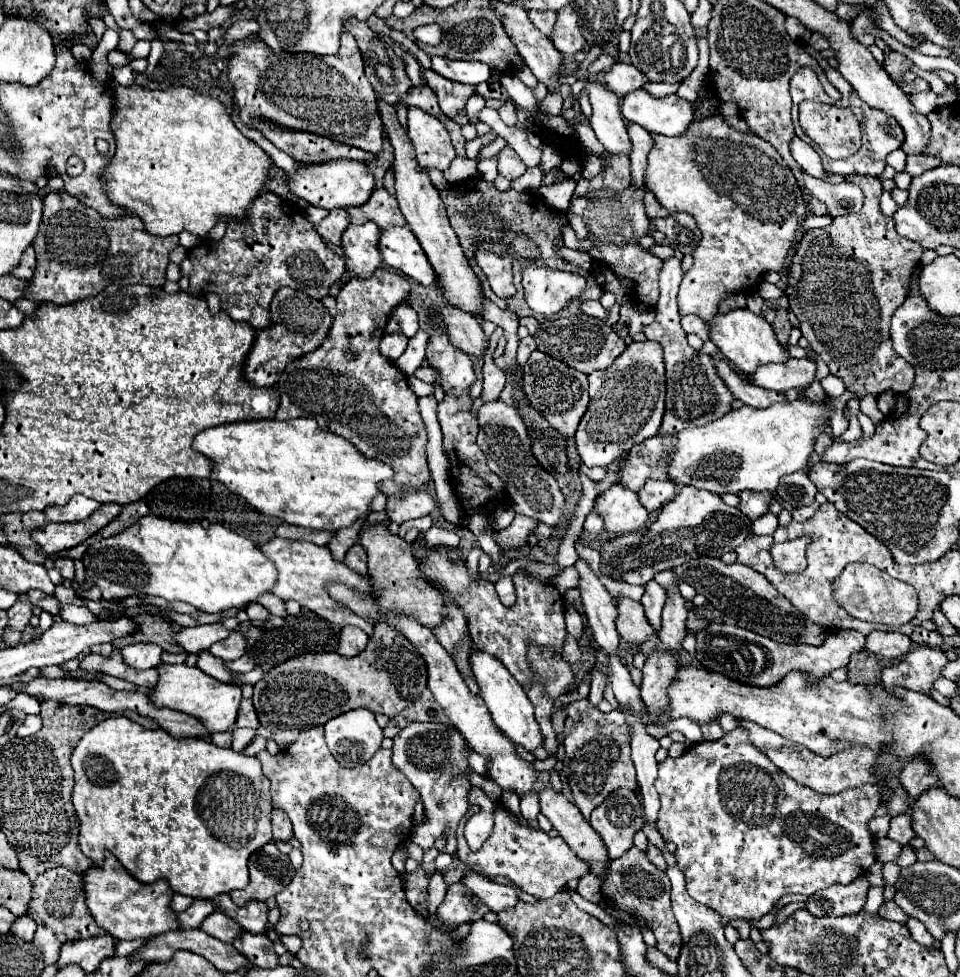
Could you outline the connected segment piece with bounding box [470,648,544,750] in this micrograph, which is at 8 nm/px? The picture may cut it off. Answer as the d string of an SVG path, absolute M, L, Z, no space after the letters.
M472 648L470 666L472 666L474 678L476 678L478 686L480 686L480 698L488 706L494 724L502 732L506 732L506 736L512 742L524 746L526 750L534 750L534 748L542 746L544 738L540 736L540 728L538 728L536 718L534 718L532 702L528 700L524 688L520 688L520 684L516 680L512 680L512 674L504 668L504 664L500 664L500 660L496 660L494 656L488 656L488 652L480 652L480 650Z

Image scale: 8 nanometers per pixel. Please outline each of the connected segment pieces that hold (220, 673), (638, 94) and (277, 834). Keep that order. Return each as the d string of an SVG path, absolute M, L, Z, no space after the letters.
M202 650L200 654L198 654L198 662L196 662L196 666L202 670L202 672L206 672L208 676L212 676L212 678L216 678L216 680L220 680L220 682L234 682L234 672L226 666L226 662L222 660L222 658L216 658L216 656L212 656L208 650Z
M640 88L624 96L622 116L628 122L640 124L648 132L678 136L686 132L688 124L696 118L696 104L680 98L678 94L652 98L650 92Z
M274 808L272 810L272 828L274 828L274 840L290 840L292 838L292 824L288 820L288 814Z

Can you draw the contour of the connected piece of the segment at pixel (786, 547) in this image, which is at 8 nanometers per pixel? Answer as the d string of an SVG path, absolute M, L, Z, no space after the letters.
M802 536L796 540L773 545L770 554L774 560L774 566L782 572L802 572L806 568L806 546L808 544L810 544L810 536Z

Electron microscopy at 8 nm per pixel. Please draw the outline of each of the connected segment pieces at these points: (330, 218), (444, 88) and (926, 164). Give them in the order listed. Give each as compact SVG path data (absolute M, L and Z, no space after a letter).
M334 208L334 210L330 210L330 214L328 214L322 222L318 222L314 228L316 228L316 232L322 236L322 240L326 242L328 248L332 248L338 256L344 256L344 250L342 250L342 246L340 246L340 236L342 236L342 232L344 232L344 228L346 228L348 224L350 224L350 220L348 220L346 210L344 210L344 208Z
M424 70L424 82L436 92L440 108L448 118L454 118L456 112L460 108L464 108L466 100L474 94L474 86L456 84L456 82L446 80L444 76L440 76L440 74L432 72L432 70Z
M928 154L908 156L908 160L906 160L906 172L910 176L918 176L918 174L922 174L926 170L936 168L936 166L940 166L940 160L936 156L928 156Z

